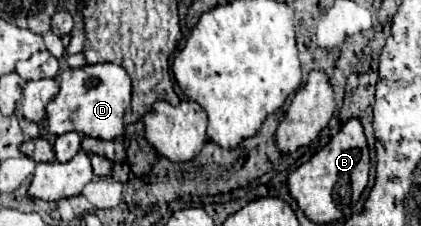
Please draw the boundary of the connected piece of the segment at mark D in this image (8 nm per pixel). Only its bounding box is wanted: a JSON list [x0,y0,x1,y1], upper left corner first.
[46,64,132,140]

